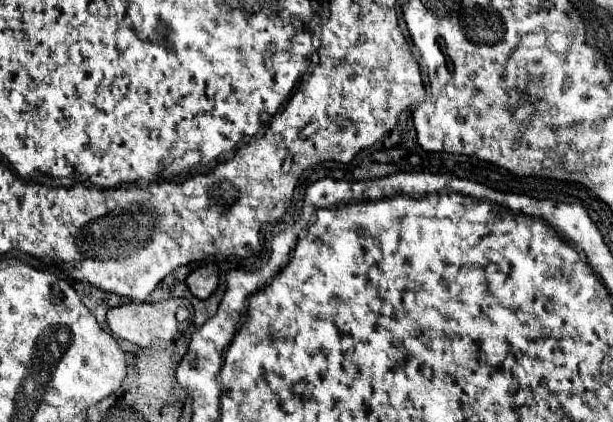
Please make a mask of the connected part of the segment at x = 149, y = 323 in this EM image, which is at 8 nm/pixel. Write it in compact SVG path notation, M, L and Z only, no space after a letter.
M168 298L168 300L156 302L156 304L146 304L146 302L134 304L134 302L130 302L130 304L112 308L112 310L108 312L108 326L110 326L110 330L112 330L118 338L128 340L128 342L132 342L132 344L136 344L136 346L150 346L150 342L152 342L152 340L158 340L158 338L162 338L162 340L172 340L176 334L184 332L186 326L190 324L188 320L186 320L186 322L178 322L178 320L176 320L176 310L178 310L180 306L186 306L190 314L194 312L194 310L192 310L192 304L190 304L186 298Z

